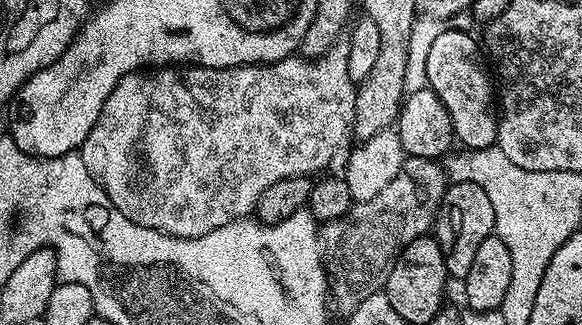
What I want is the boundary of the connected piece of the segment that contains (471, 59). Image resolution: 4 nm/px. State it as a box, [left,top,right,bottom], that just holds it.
[426,31,498,149]

